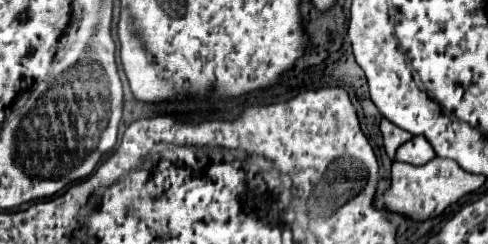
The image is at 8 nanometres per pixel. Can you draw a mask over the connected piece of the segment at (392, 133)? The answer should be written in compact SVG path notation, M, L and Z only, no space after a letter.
M382 118L380 132L382 132L382 136L384 136L384 148L386 148L386 152L388 152L388 156L390 156L392 160L394 160L396 148L402 146L404 142L408 142L408 140L412 138L410 132L406 132L406 130L402 130L402 128L398 128L398 126L394 126L394 124L392 124L390 120L386 120L386 118Z

